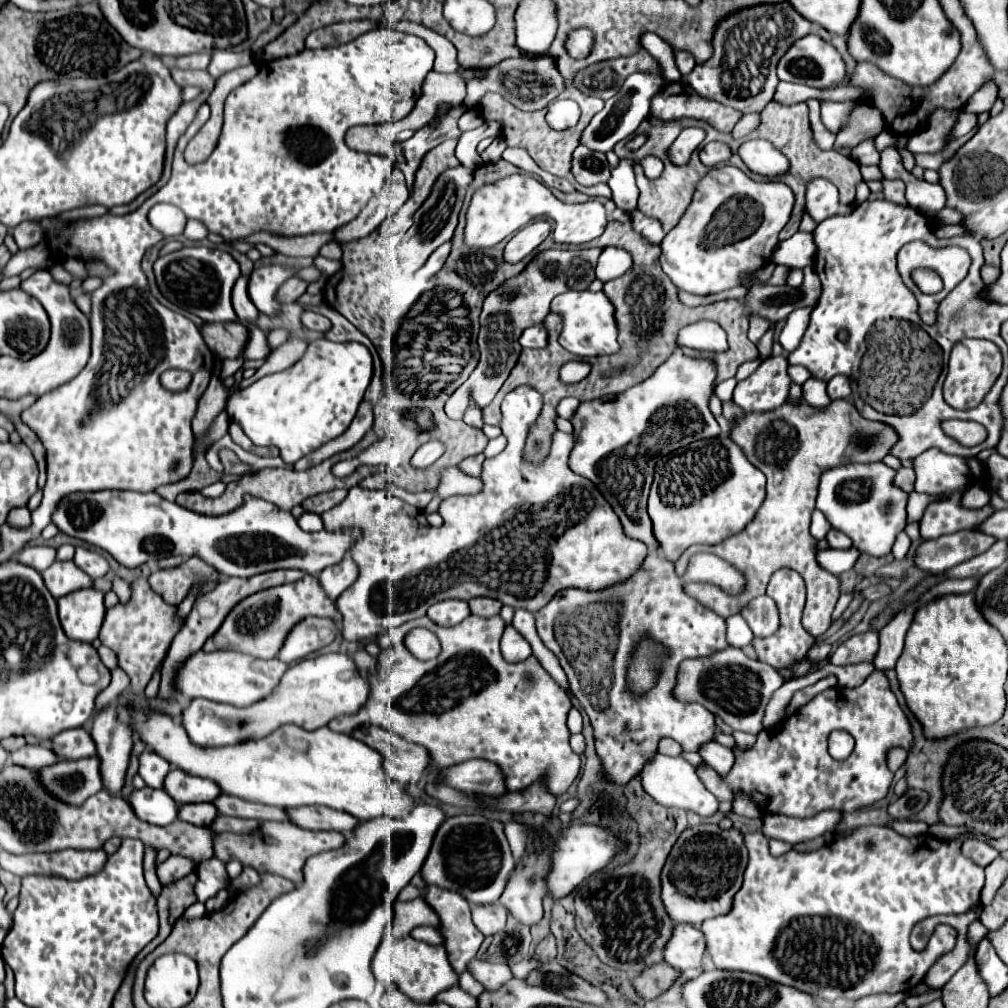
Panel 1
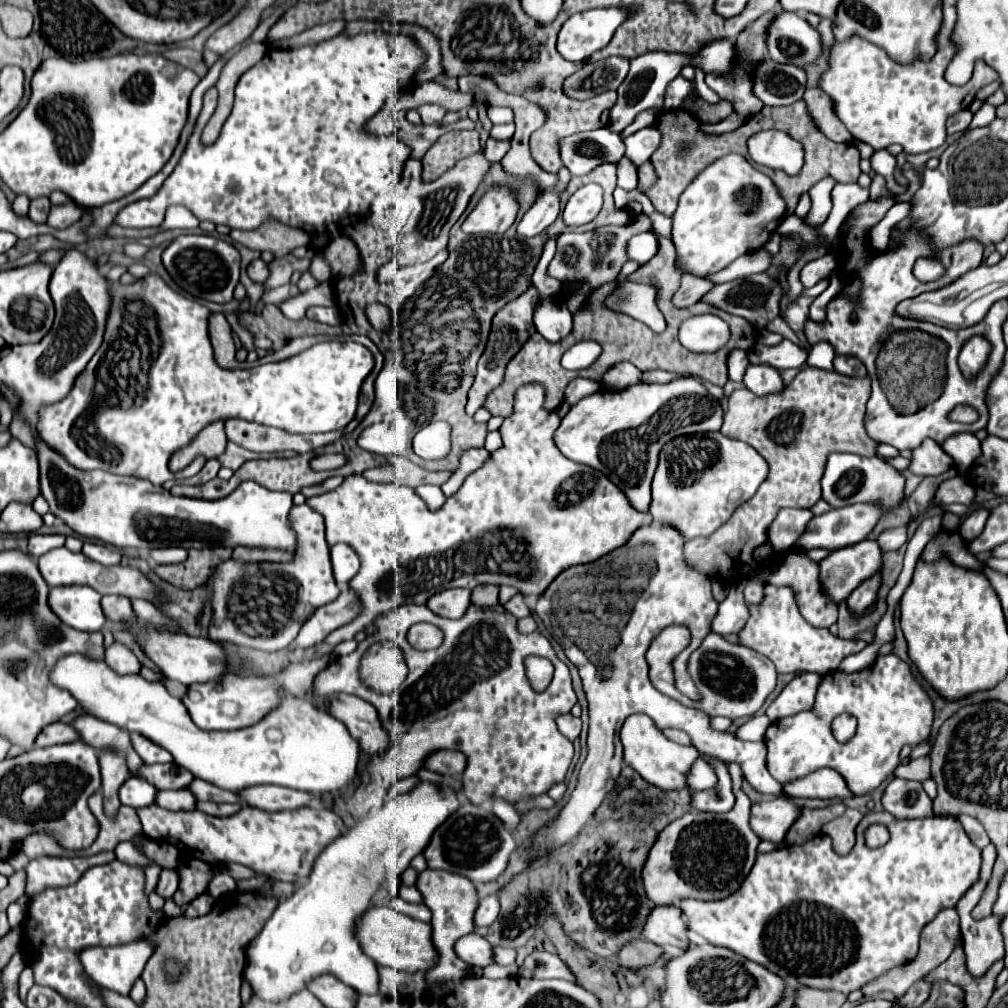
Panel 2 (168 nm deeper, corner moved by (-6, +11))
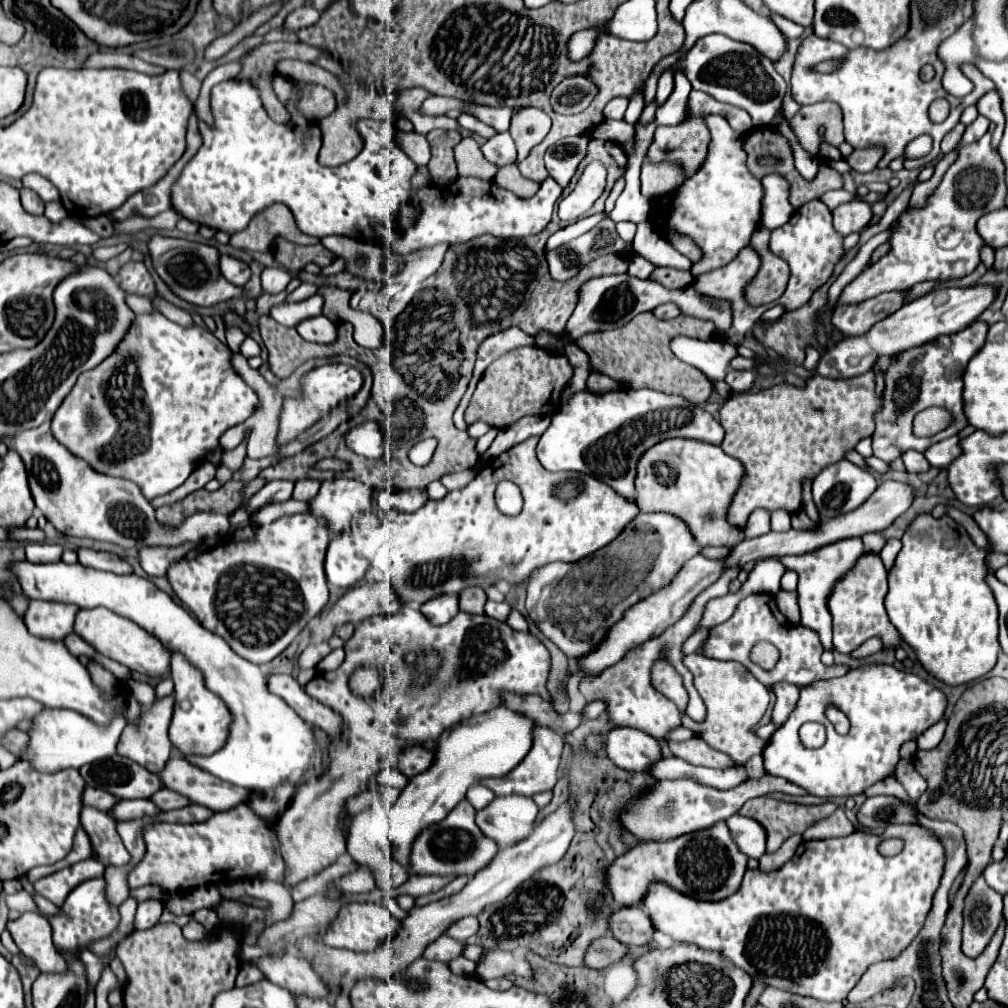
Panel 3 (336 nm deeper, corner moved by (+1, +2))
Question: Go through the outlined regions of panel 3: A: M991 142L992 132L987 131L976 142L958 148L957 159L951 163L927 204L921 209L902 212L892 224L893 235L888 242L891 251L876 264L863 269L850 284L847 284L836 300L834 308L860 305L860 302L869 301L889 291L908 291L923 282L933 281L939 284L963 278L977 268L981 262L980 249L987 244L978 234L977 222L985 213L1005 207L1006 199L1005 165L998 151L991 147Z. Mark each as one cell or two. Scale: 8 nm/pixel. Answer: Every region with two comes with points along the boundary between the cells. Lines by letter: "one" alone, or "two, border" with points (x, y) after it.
A: one

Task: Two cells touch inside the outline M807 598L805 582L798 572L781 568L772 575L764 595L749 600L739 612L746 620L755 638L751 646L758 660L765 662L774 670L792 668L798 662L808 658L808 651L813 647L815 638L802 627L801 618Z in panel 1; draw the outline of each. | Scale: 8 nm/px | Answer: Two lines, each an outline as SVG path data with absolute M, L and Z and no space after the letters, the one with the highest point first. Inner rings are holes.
M781 568L772 575L765 594L772 597L778 607L779 627L777 632L768 637L755 637L751 646L756 652L757 659L765 662L774 670L780 671L782 668L792 668L798 662L804 662L808 658L808 651L815 643L815 638L808 634L801 624L807 598L805 582L798 572L789 568Z
M764 595L749 600L739 612L755 637L768 637L779 627L778 607L772 597Z

